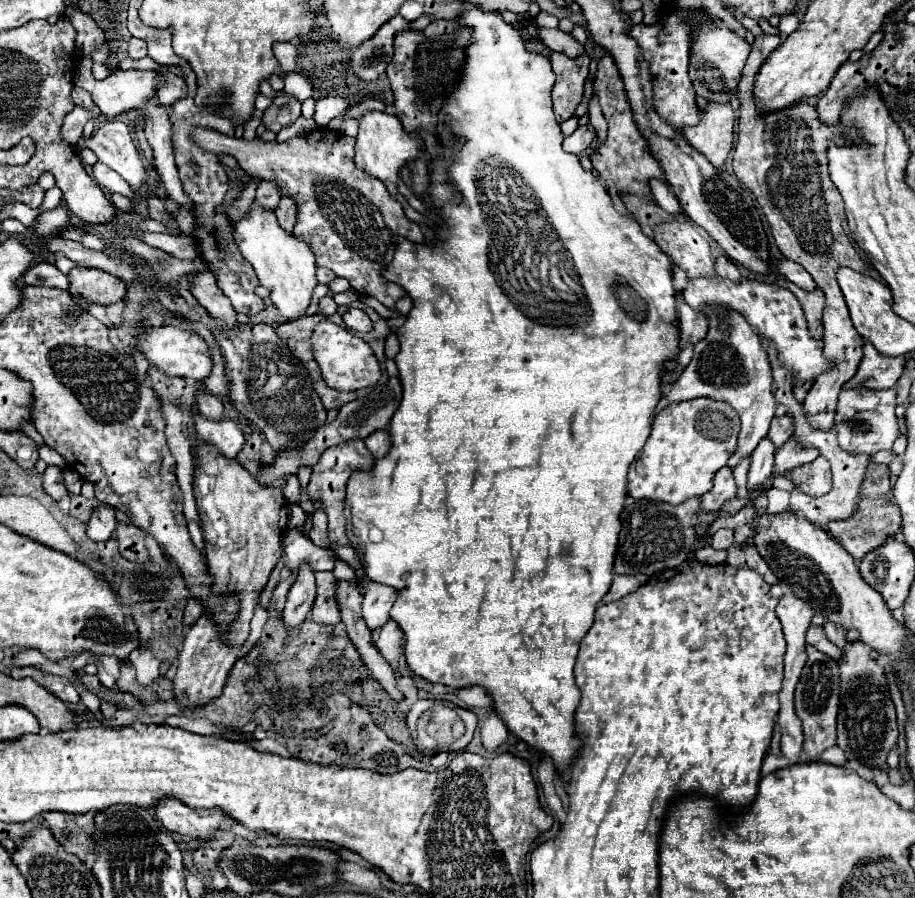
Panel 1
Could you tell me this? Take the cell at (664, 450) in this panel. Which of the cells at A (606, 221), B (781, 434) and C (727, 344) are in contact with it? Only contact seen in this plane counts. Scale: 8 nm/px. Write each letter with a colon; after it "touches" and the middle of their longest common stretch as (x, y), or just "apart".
A: touches (640, 450)
B: apart
C: touches (717, 400)

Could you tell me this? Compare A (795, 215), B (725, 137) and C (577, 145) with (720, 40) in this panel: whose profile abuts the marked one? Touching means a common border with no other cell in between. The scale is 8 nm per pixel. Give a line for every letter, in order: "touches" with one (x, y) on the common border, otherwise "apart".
A: touches (742, 70)
B: touches (719, 103)
C: apart

